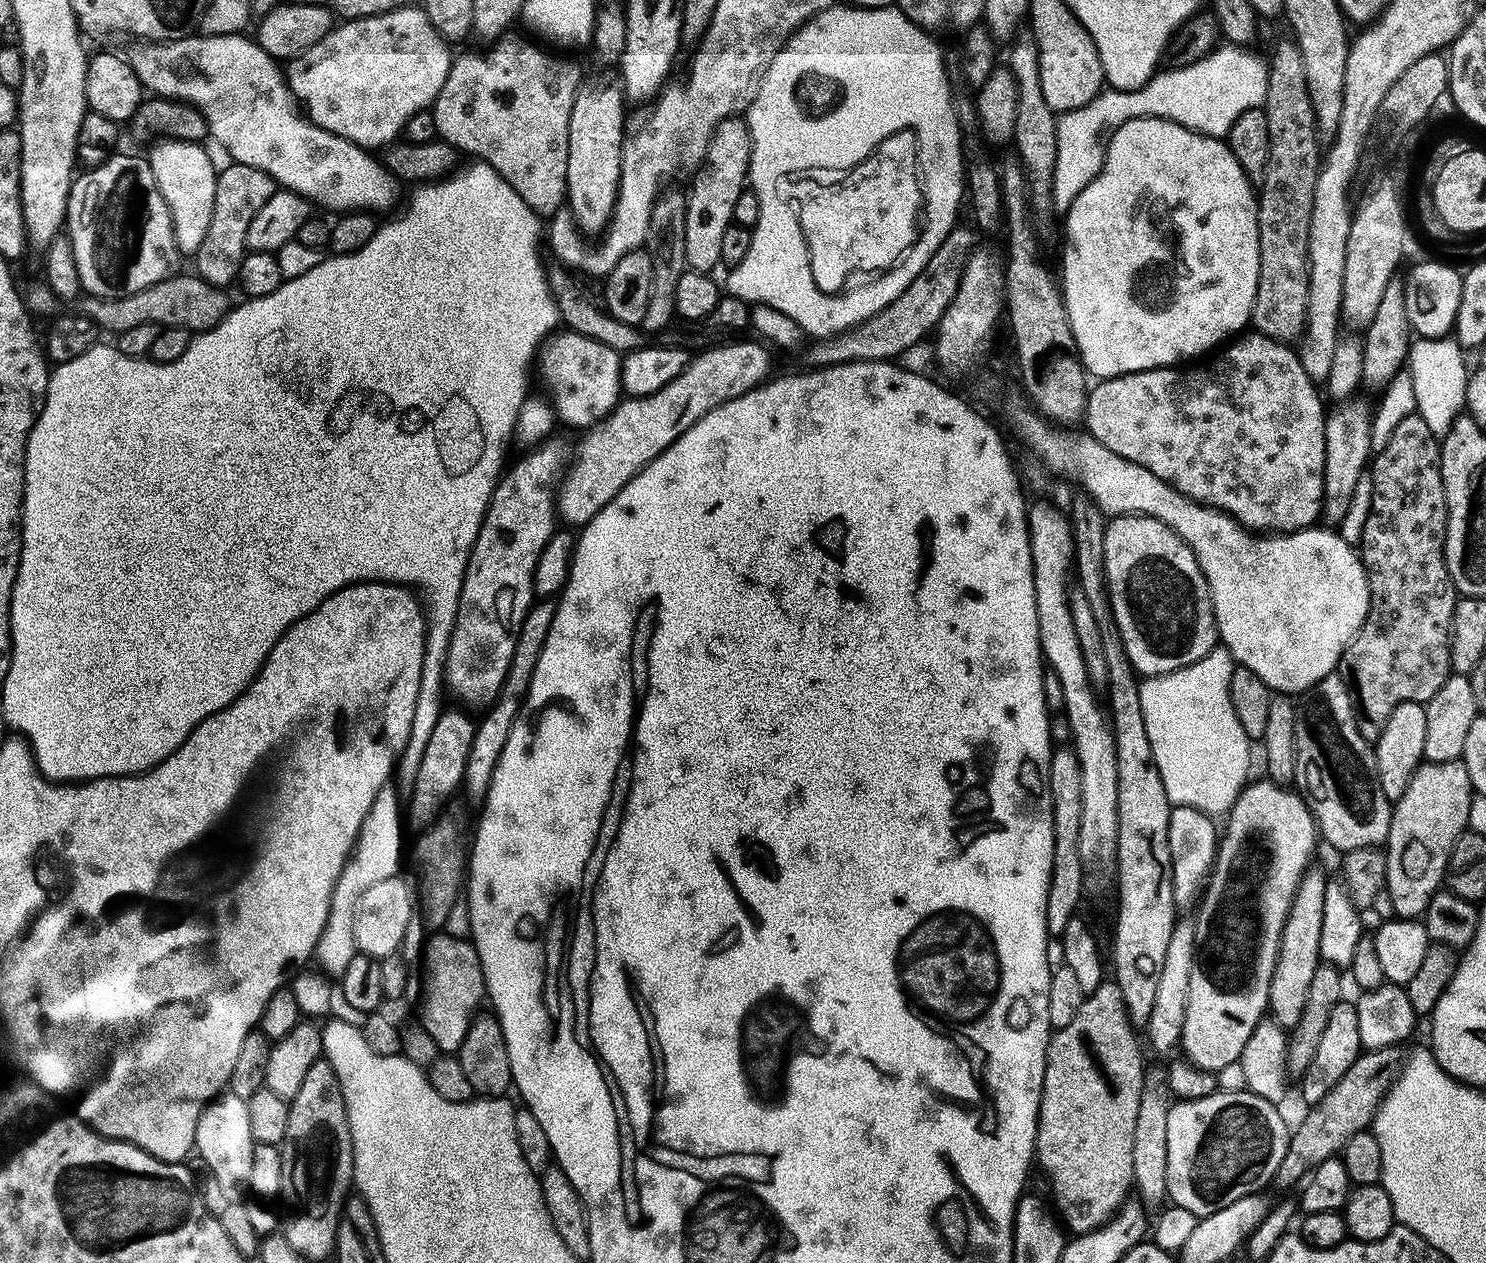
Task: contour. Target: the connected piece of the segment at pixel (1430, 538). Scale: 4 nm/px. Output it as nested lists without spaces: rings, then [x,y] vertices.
[[[1419,414],[1402,419],[1394,432],[1390,434],[1390,440],[1384,449],[1377,451],[1370,460],[1370,475],[1372,478],[1372,513],[1366,518],[1364,529],[1358,541],[1358,555],[1364,564],[1364,573],[1368,579],[1368,616],[1364,625],[1358,630],[1358,634],[1346,646],[1346,650],[1340,655],[1339,671],[1350,681],[1354,689],[1355,699],[1358,701],[1359,711],[1375,726],[1382,726],[1390,718],[1390,714],[1402,702],[1418,702],[1427,705],[1438,690],[1453,675],[1450,662],[1450,646],[1452,645],[1452,619],[1454,618],[1454,606],[1458,599],[1458,593],[1454,582],[1450,578],[1450,570],[1446,566],[1444,557],[1444,539],[1446,538],[1446,526],[1448,525],[1448,507],[1446,506],[1446,490],[1442,482],[1442,470],[1440,469],[1440,440],[1422,422]]]

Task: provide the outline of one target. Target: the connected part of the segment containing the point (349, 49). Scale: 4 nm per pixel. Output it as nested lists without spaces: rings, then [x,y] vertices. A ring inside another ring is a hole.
[[[423,7],[396,8],[377,16],[337,23],[322,42],[287,61],[286,79],[312,123],[365,150],[383,149],[399,137],[396,135],[407,126],[411,116],[418,115],[423,108],[431,109],[436,103],[436,95],[442,90],[454,59],[448,48],[449,41],[434,30]]]

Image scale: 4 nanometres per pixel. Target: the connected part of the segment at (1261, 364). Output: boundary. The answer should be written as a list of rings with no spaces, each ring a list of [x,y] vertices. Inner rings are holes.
[[[1255,330],[1249,331],[1240,339],[1232,342],[1237,342],[1237,344],[1229,343],[1227,346],[1221,347],[1215,354],[1209,355],[1203,362],[1196,362],[1191,366],[1151,368],[1141,372],[1127,372],[1124,376],[1111,376],[1108,380],[1097,379],[1089,387],[1088,401],[1084,407],[1083,423],[1088,424],[1087,435],[1102,442],[1102,446],[1106,446],[1106,450],[1114,450],[1114,454],[1150,470],[1150,474],[1162,478],[1162,482],[1166,482],[1174,490],[1186,494],[1186,498],[1199,504],[1207,504],[1209,508],[1219,508],[1227,516],[1232,516],[1243,528],[1271,530],[1276,534],[1287,534],[1298,532],[1302,528],[1311,528],[1321,519],[1324,511],[1324,467],[1326,466],[1324,421],[1326,407],[1324,408],[1319,394],[1316,393],[1317,385],[1303,370],[1295,347],[1289,346],[1283,340],[1263,336],[1261,332]]]

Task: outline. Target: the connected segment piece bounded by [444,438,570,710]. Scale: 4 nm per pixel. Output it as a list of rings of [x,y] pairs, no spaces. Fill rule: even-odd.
[[[549,438],[533,447],[529,456],[522,457],[501,475],[468,559],[456,625],[448,638],[444,678],[447,691],[468,700],[469,709],[484,710],[496,700],[510,670],[522,622],[534,603],[532,572],[546,542],[557,531],[554,489],[570,460],[570,448],[556,439]]]

